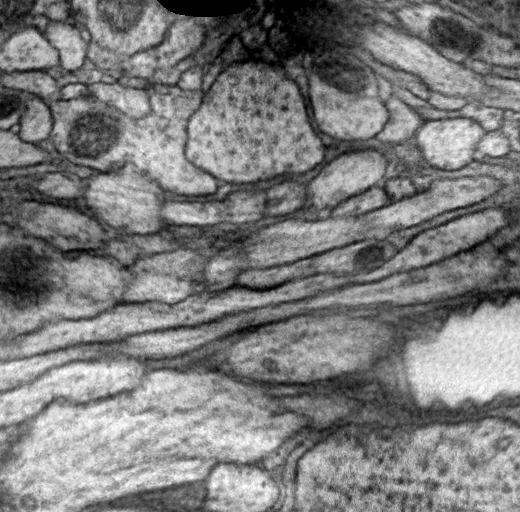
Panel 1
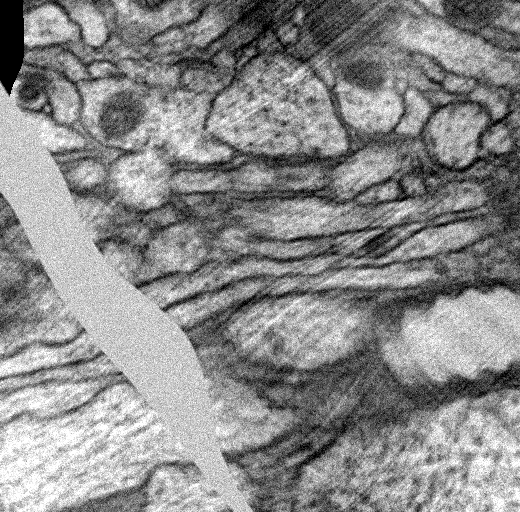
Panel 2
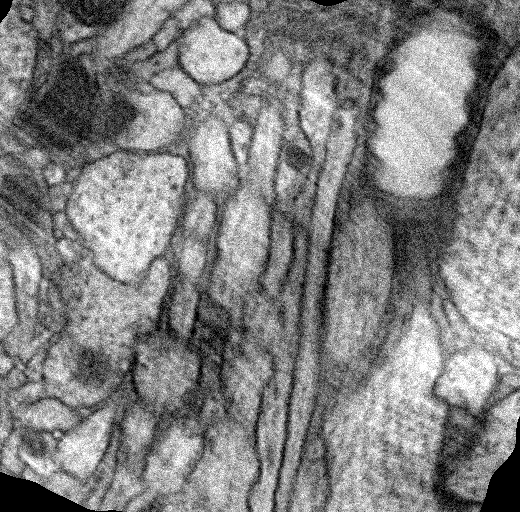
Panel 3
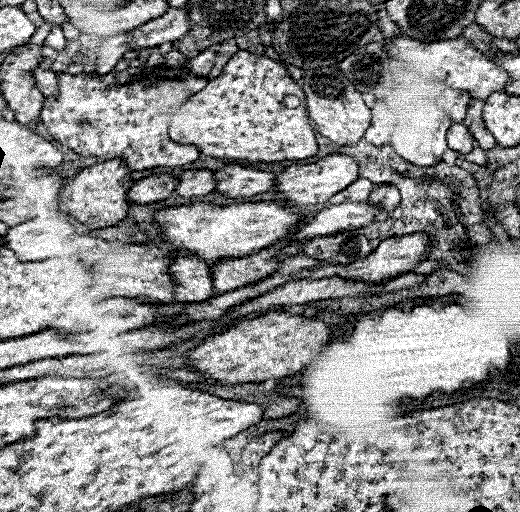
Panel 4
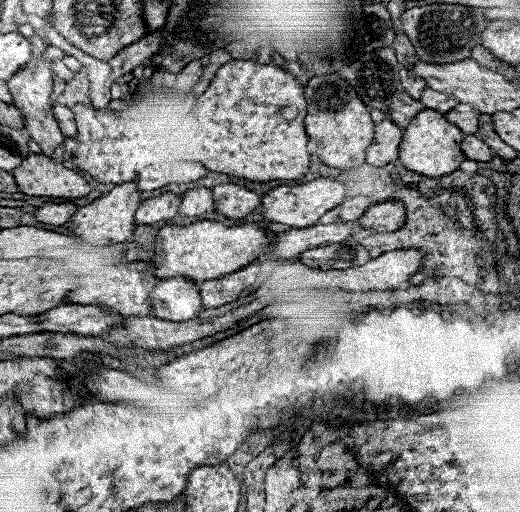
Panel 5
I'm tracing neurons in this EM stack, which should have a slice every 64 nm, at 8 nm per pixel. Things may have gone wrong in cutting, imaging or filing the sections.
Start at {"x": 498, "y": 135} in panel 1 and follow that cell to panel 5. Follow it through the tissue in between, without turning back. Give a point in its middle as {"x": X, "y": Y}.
{"x": 475, "y": 148}

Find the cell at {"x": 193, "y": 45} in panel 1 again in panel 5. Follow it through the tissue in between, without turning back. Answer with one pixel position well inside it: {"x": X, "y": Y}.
{"x": 142, "y": 52}

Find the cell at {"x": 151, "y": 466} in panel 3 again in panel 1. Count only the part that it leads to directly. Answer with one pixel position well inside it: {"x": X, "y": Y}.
{"x": 65, "y": 228}

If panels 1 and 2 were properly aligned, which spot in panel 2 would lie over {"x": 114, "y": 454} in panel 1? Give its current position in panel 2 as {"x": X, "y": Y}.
{"x": 71, "y": 461}

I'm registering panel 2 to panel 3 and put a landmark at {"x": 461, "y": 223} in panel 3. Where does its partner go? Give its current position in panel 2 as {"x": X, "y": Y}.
{"x": 399, "y": 431}

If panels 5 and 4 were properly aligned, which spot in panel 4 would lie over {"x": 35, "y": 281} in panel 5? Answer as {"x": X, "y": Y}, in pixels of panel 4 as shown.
{"x": 58, "y": 292}

